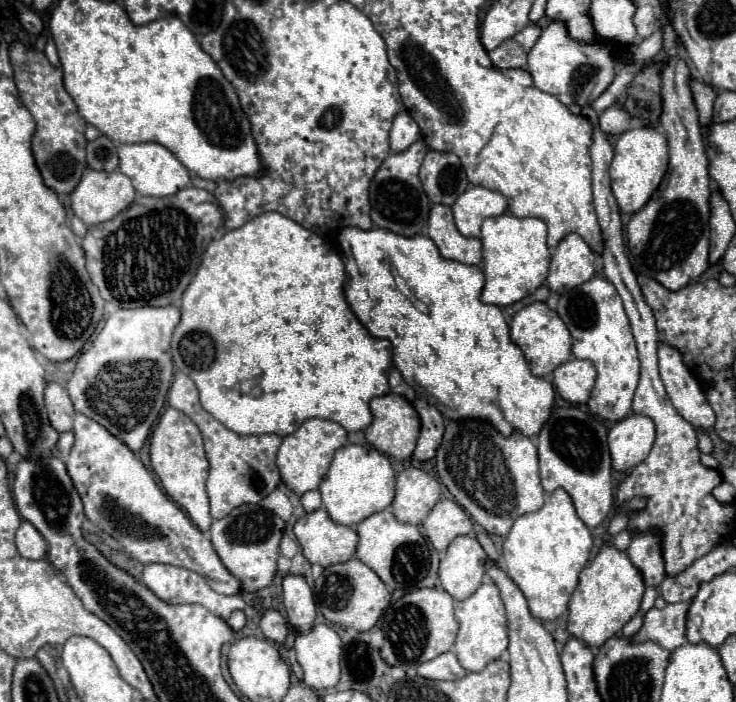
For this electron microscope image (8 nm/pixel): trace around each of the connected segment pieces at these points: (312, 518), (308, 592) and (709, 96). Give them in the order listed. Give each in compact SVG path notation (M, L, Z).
M326 509L306 513L302 519L298 519L294 525L294 535L304 549L304 557L322 567L352 559L358 545L356 531L352 527L334 523Z
M286 575L282 579L282 603L286 607L288 623L300 631L308 631L314 625L316 605L312 589L302 575Z
M692 81L690 87L692 87L692 93L694 93L694 103L696 103L698 113L700 113L700 125L702 127L712 125L712 103L714 103L718 93L712 87L702 85L698 81Z

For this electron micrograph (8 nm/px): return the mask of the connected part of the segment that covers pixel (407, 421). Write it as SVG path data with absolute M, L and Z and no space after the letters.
M388 393L382 397L374 397L370 401L370 411L372 411L374 421L364 431L366 441L392 459L408 459L412 455L418 435L420 435L420 419L418 419L416 409L410 405L410 401L406 401L402 395Z

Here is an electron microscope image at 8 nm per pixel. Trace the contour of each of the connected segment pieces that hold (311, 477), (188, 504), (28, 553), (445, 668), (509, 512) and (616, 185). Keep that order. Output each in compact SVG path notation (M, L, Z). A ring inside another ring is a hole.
M308 419L304 421L296 433L286 435L276 457L276 465L282 477L282 483L286 483L296 495L304 495L306 491L318 489L320 481L324 479L334 451L346 445L346 429L334 421L326 419Z
M168 407L164 411L164 415L160 417L160 421L152 433L150 463L152 463L154 473L158 475L164 491L188 513L192 523L200 531L206 533L212 525L210 505L208 505L208 495L206 495L208 461L204 455L202 433L188 415L180 413L178 409L172 409L172 407Z
M24 521L16 533L16 547L18 547L18 553L26 559L44 559L48 543L36 531L36 527L32 523Z
M442 653L418 667L418 675L426 679L460 679L466 675L454 653Z
M460 419L446 425L444 441L436 451L436 471L458 505L462 505L488 535L504 537L520 515L544 505L534 441L520 431L512 431L510 437L504 437L492 423L482 419Z
M636 126L616 137L614 159L610 165L610 179L611 191L618 201L618 207L624 213L640 211L660 185L666 169L668 169L668 143L658 129Z

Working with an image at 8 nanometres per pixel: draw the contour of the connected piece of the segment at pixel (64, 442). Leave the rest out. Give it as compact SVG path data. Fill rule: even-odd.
M68 431L68 433L62 433L60 435L60 439L58 439L58 453L62 455L62 457L66 457L68 453L70 453L70 447L72 447L72 443L74 443L74 433L72 431Z

